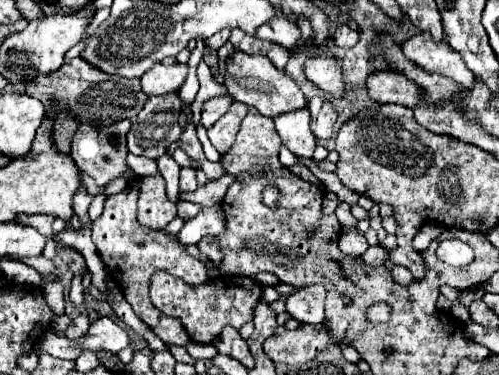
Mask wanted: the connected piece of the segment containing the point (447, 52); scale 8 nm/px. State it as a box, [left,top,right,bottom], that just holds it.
[401,32,477,90]

